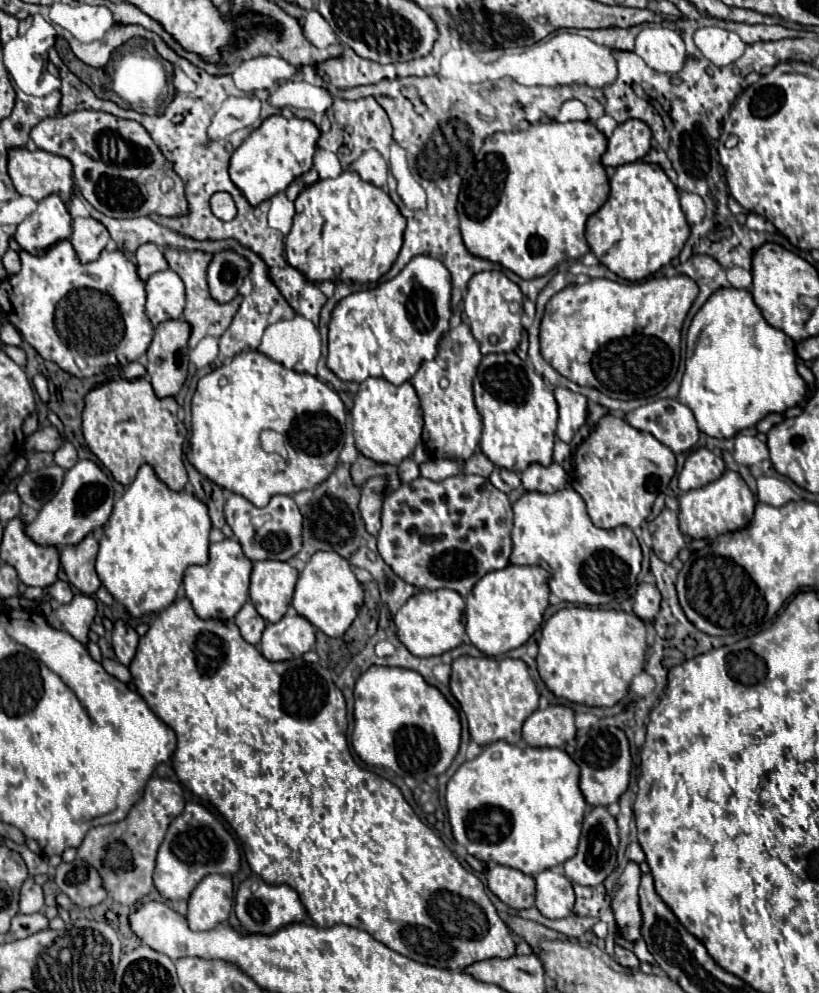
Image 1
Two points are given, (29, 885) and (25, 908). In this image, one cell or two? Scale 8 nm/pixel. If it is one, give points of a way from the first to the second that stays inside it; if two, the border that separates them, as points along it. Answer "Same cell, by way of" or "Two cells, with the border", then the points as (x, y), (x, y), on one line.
Same cell, by way of (25, 892)

